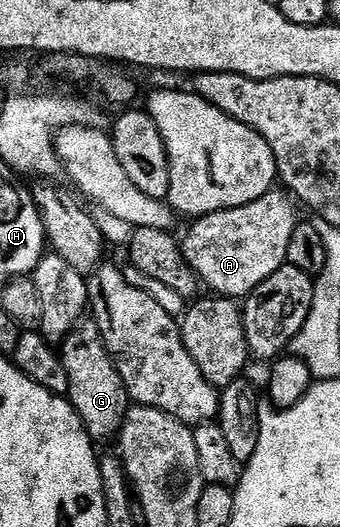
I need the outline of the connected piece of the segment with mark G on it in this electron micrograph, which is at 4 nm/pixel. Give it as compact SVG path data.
M82 320L70 333L64 337L62 345L59 347L62 364L66 364L66 376L70 376L70 388L66 395L69 402L78 412L86 432L92 437L93 443L108 442L119 435L124 427L124 421L130 409L130 399L126 384L122 384L122 376L118 376L118 368L110 356L110 352L104 343L102 332L98 328L95 320Z

